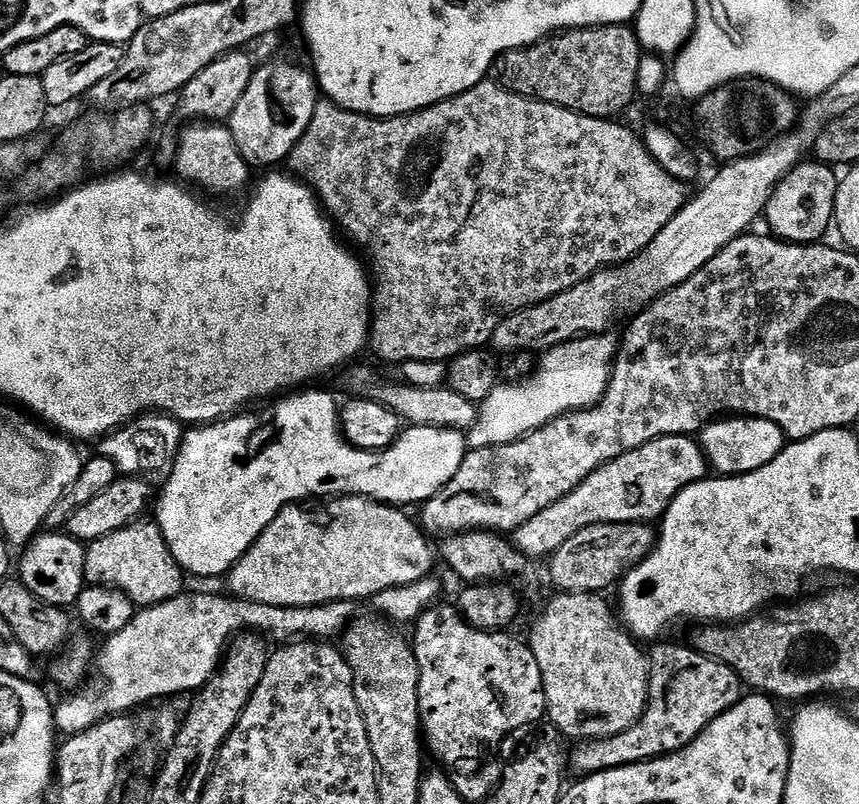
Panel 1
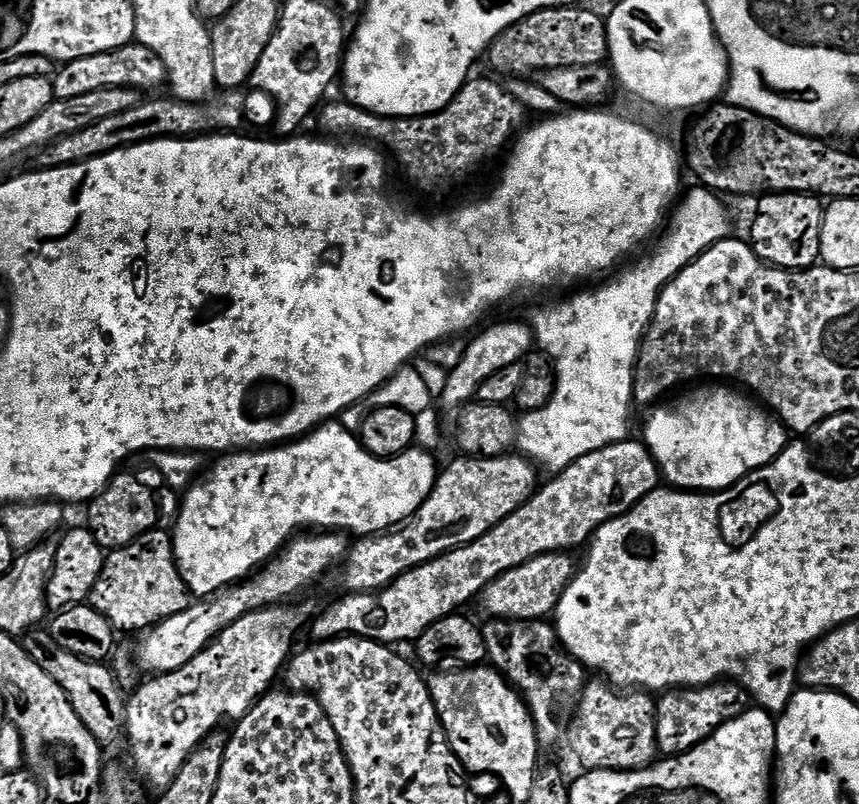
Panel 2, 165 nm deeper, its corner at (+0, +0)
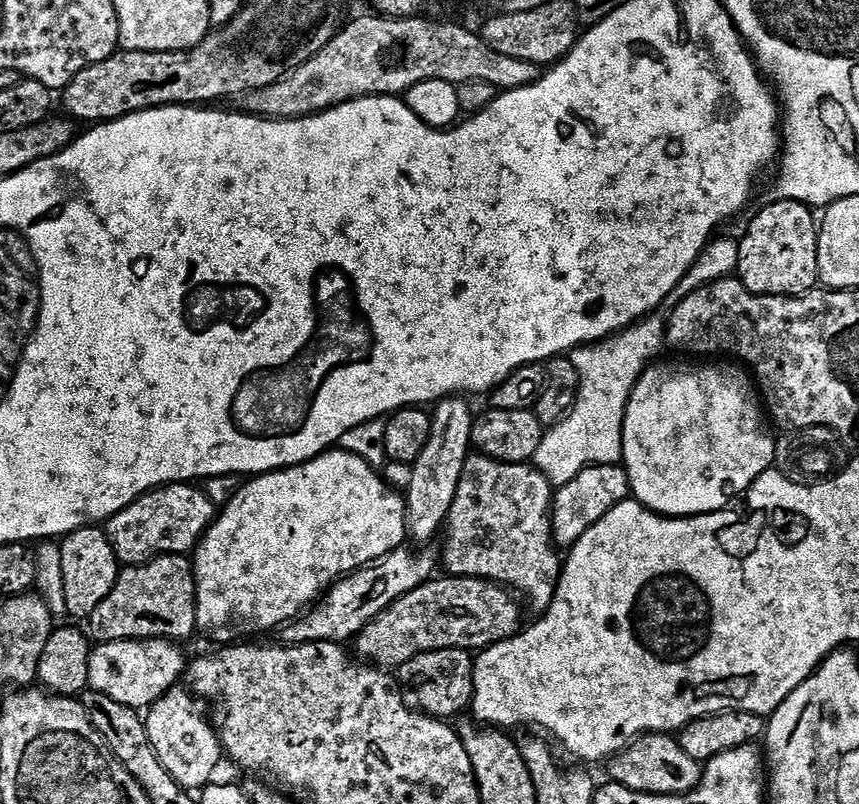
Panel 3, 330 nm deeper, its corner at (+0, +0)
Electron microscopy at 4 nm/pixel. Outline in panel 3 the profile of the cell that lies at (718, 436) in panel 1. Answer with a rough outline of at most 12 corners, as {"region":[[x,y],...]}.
{"region":[[739,363],[649,366],[624,411],[631,495],[721,512],[775,465]]}

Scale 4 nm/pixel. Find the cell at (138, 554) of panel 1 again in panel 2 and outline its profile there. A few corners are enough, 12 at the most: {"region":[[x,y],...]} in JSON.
{"region":[[171,535],[104,557],[87,603],[121,633],[194,603]]}

